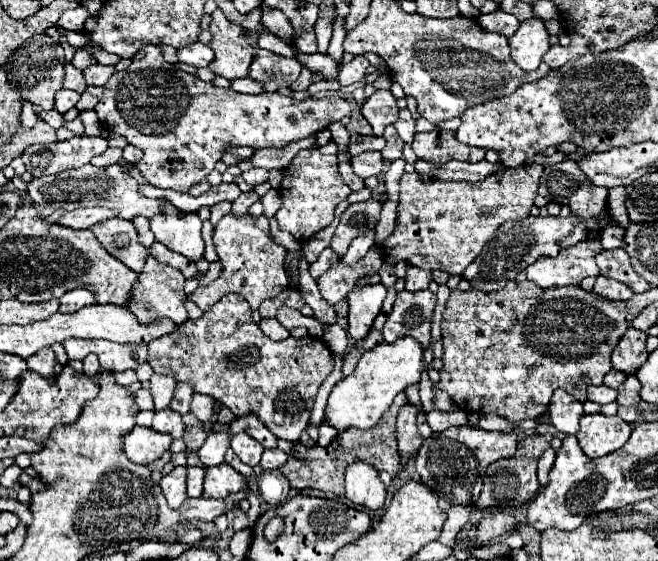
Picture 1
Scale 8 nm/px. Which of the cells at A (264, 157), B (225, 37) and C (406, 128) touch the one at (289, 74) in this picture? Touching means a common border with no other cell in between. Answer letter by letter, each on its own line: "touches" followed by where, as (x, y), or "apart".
A: apart
B: touches (251, 62)
C: apart

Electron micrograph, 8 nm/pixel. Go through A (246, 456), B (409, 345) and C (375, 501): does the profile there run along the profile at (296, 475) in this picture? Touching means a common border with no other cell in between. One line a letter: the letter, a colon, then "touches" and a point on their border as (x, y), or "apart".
A: apart
B: touches (378, 421)
C: touches (350, 463)

